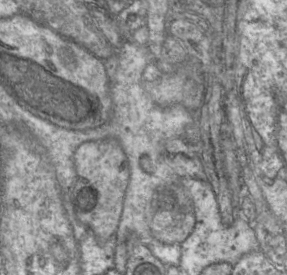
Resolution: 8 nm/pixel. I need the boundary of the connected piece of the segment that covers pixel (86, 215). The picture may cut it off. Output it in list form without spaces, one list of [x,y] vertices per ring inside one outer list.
[[[115,139],[87,141],[75,150],[74,165],[76,180],[70,189],[70,199],[75,216],[99,241],[106,241],[116,234],[123,210],[130,177],[126,154]]]

